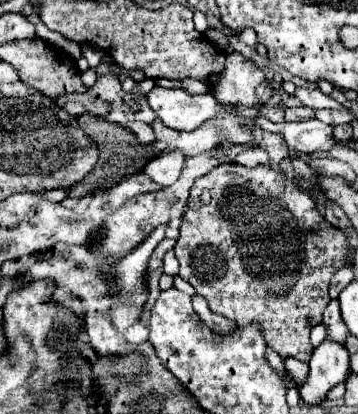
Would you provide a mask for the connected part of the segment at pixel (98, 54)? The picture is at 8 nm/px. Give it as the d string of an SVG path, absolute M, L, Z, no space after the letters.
M82 44L82 52L84 52L84 58L88 60L90 68L96 68L100 64L100 58L102 58L102 50L100 48L94 48L94 46L88 46L88 44Z

